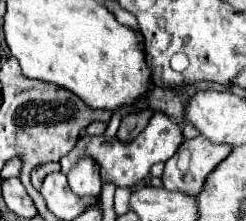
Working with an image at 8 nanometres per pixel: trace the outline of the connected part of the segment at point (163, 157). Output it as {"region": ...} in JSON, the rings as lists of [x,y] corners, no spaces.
{"region":[[[153,112],[149,124],[135,140],[123,144],[123,142],[115,142],[115,138],[111,142],[107,142],[105,136],[81,136],[79,142],[75,144],[75,148],[71,150],[71,154],[63,156],[59,162],[61,162],[61,170],[69,170],[75,162],[79,162],[79,158],[91,156],[99,162],[103,180],[111,180],[115,186],[133,186],[149,174],[149,168],[153,164],[167,162],[179,150],[183,140],[185,140],[183,132],[181,132],[179,124],[175,124],[173,118],[167,118],[167,114]]]}

